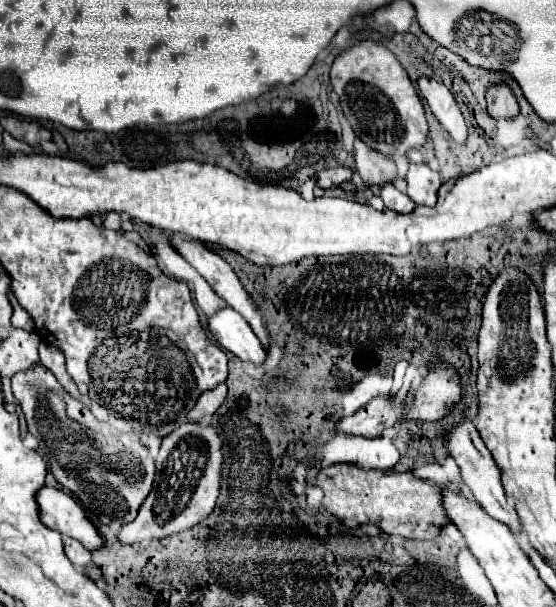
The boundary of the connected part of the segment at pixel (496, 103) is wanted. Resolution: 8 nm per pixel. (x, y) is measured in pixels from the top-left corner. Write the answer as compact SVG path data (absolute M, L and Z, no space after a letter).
M497 83L487 89L487 111L491 117L515 117L519 113L517 99L507 83Z

